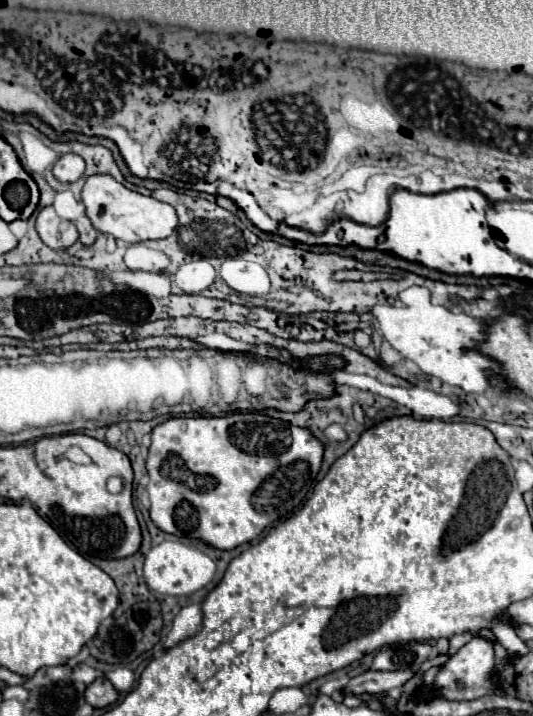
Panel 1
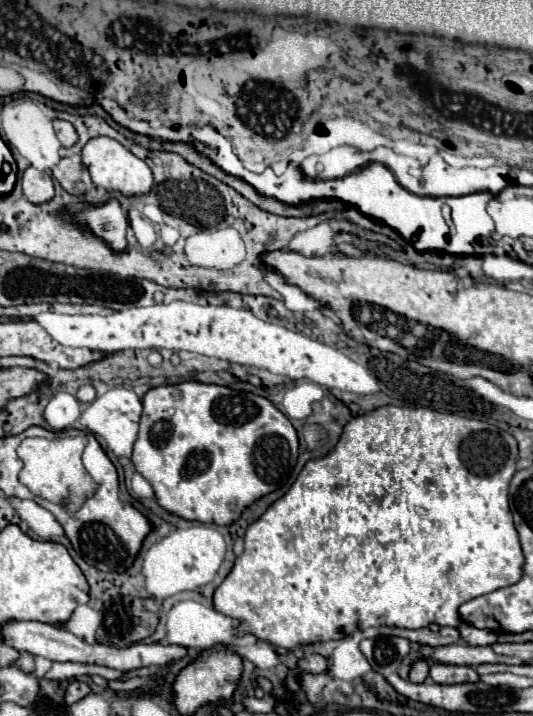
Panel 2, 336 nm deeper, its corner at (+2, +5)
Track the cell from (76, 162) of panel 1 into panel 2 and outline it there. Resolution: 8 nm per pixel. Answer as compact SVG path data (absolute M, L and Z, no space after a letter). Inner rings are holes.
M53 120L53 128L57 132L59 142L65 148L69 148L69 146L73 146L77 142L77 132L75 132L75 128L73 128L71 122L67 122L67 120Z

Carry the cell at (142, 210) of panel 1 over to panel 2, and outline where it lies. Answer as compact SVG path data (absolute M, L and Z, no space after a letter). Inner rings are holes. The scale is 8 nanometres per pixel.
M109 136L91 138L81 150L81 158L83 158L83 164L87 166L93 182L105 190L117 190L117 192L123 192L125 196L147 194L151 190L151 184L153 184L151 168L141 158L131 154L123 144L119 144L117 140L113 140Z

